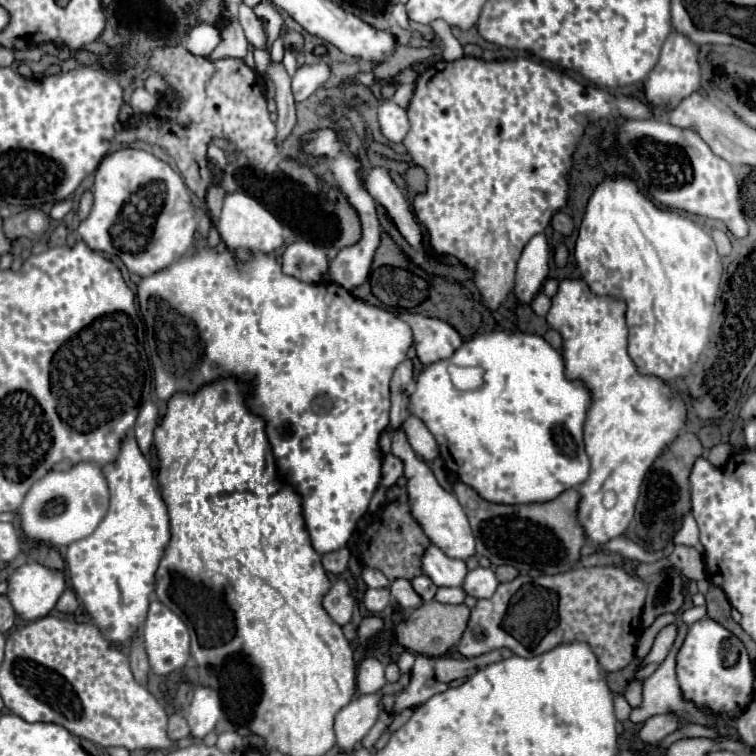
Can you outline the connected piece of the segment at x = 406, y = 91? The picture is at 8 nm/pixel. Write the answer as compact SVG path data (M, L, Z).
M399 85L391 101L397 103L397 105L401 105L401 107L407 107L409 105L409 99L413 95L413 89L415 89L415 85Z

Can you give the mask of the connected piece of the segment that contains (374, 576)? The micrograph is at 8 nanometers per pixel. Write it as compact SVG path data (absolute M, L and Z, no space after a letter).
M365 567L363 569L363 581L369 585L369 587L385 587L389 589L391 581L377 569L371 569L371 567Z

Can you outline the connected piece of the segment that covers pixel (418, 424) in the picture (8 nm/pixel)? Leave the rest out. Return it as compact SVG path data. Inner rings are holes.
M409 415L405 419L405 423L401 425L401 431L407 435L407 441L409 445L413 447L415 455L421 457L423 461L431 463L439 451L437 451L437 443L433 439L433 435L429 433L429 429L425 427L425 423L421 419L417 419L415 415Z

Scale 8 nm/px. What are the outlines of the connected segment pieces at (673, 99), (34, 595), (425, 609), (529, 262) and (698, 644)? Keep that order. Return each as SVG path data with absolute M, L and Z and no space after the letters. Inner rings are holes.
M671 33L667 37L667 41L663 43L663 49L661 49L661 57L659 57L655 69L649 73L649 79L645 83L645 95L651 105L667 103L669 107L675 107L683 97L701 89L701 69L697 63L697 51L699 51L699 47L679 33Z
M25 563L7 579L7 597L23 621L49 615L65 591L63 571L51 571L39 563Z
M429 601L429 603L421 603L417 609L413 609L409 613L407 619L403 619L397 627L395 627L395 641L399 645L403 645L409 651L415 651L419 655L427 655L427 657L441 657L445 651L449 651L451 647L457 645L457 641L461 639L465 627L469 621L469 607L467 605L443 605L439 601Z
M543 233L535 235L523 249L517 261L517 281L515 297L519 303L531 303L539 293L549 273L549 245Z
M713 619L693 623L677 653L677 679L687 699L699 707L739 715L753 699L753 667L745 645Z

